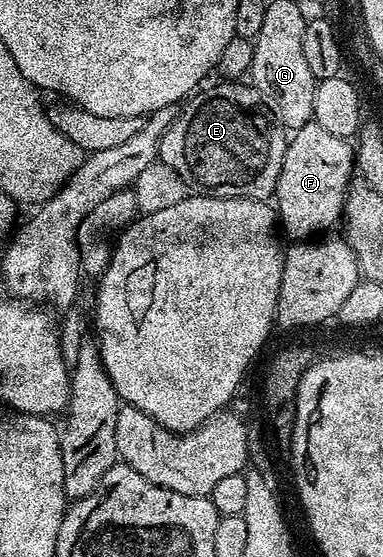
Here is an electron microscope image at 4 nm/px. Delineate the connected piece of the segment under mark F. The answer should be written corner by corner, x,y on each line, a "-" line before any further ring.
309,122
296,128
285,144
285,156
279,173
279,181
275,192
275,215
280,226
290,235
290,240
305,241
310,237
320,236
328,227
338,226
345,209
345,196
350,186
349,178
355,175
355,151
350,140
335,137
335,133
327,133
323,125

